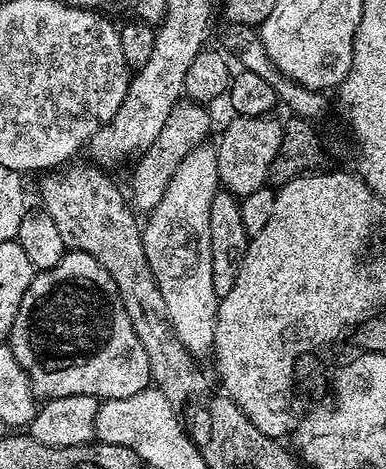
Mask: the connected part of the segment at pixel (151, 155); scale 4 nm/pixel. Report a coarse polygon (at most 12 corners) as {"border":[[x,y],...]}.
{"border":[[178,101],[136,158],[127,197],[152,213],[179,163],[204,142],[209,111]]}

